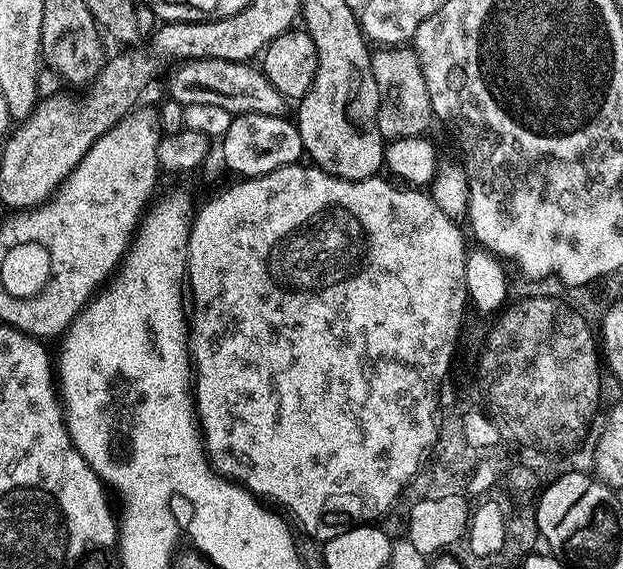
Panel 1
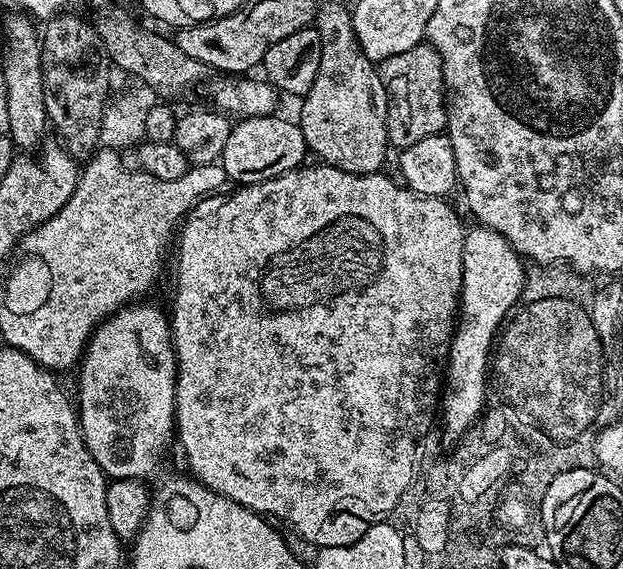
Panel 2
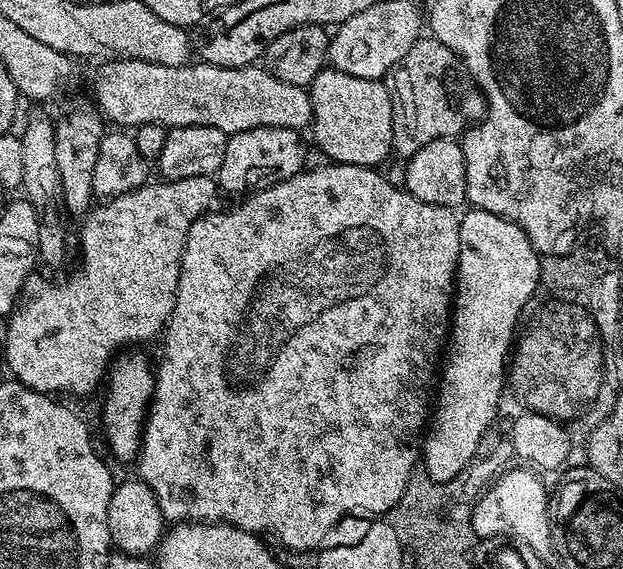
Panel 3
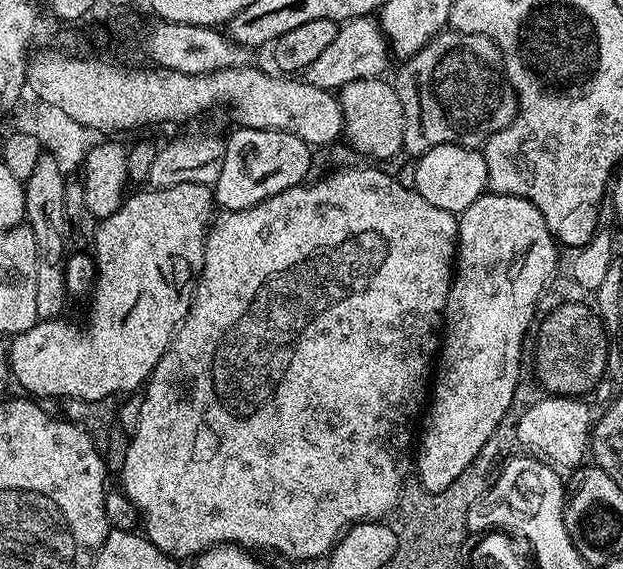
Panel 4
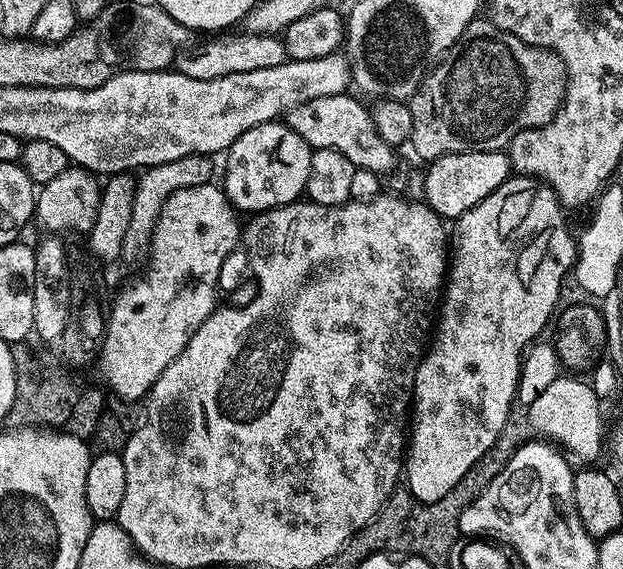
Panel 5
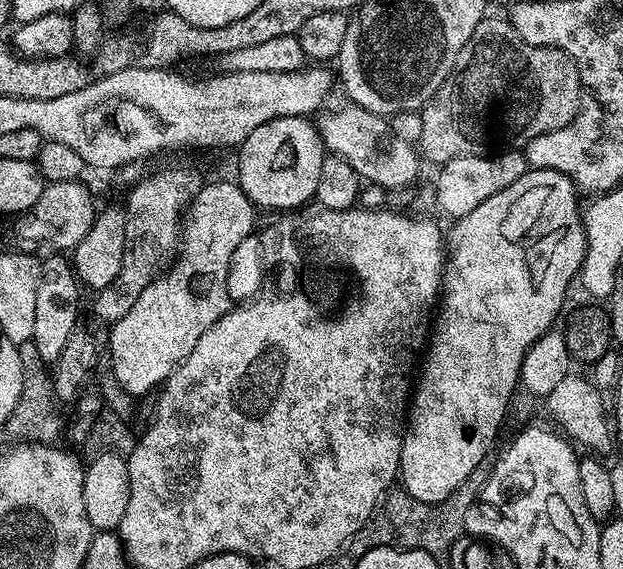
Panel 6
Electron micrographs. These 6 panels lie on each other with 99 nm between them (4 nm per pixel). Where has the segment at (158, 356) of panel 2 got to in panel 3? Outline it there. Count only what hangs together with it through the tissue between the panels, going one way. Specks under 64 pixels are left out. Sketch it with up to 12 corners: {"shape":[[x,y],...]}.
{"shape":[[124,350],[106,373],[104,436],[120,460],[140,454],[154,364]]}

